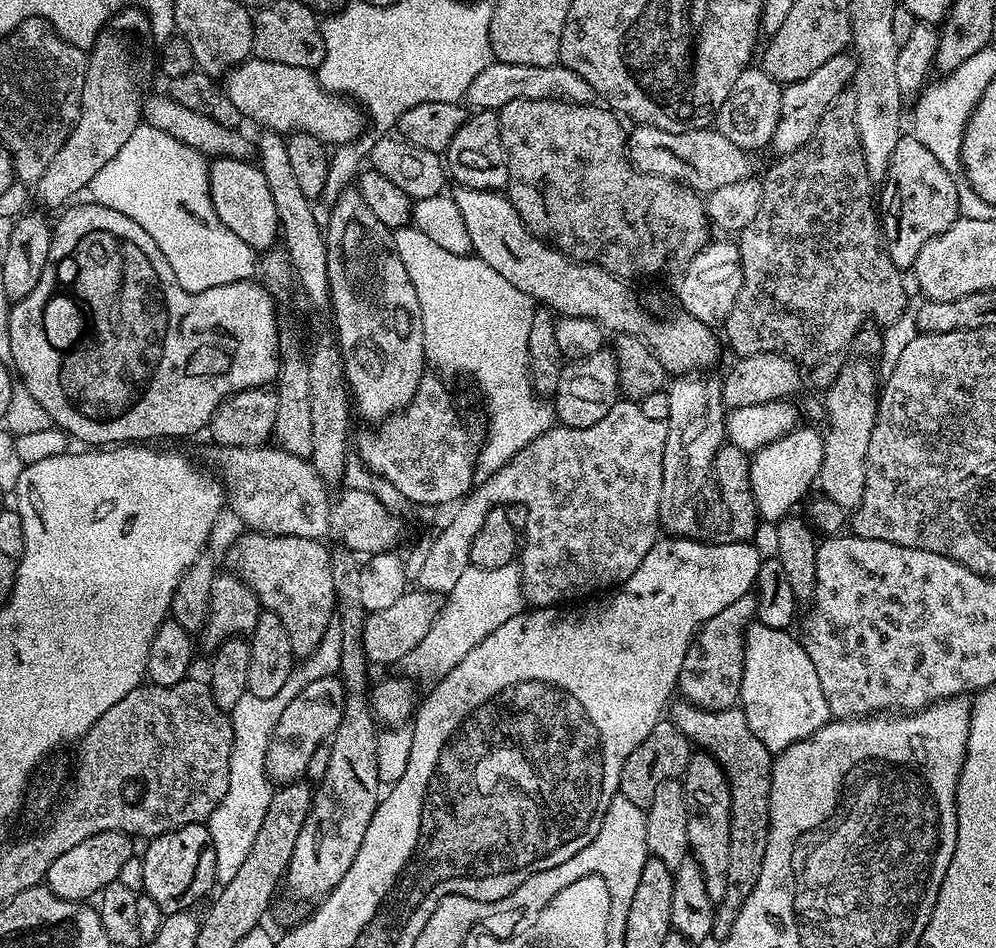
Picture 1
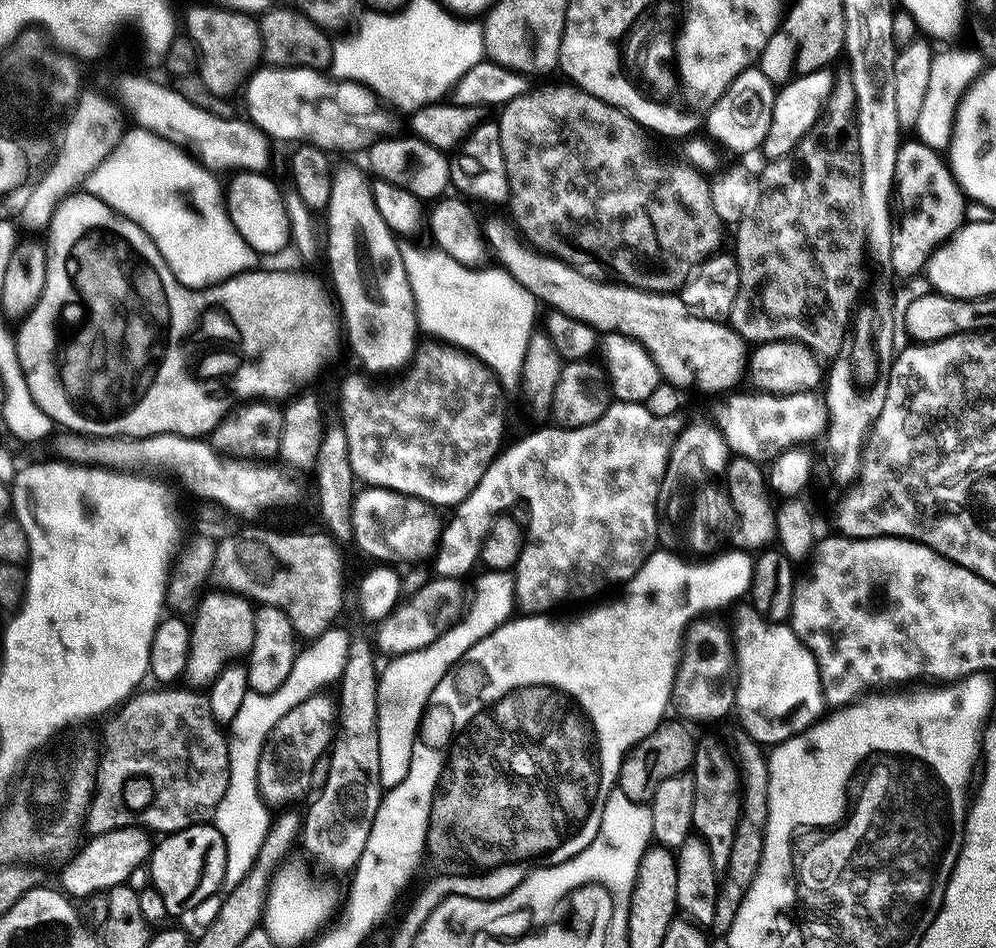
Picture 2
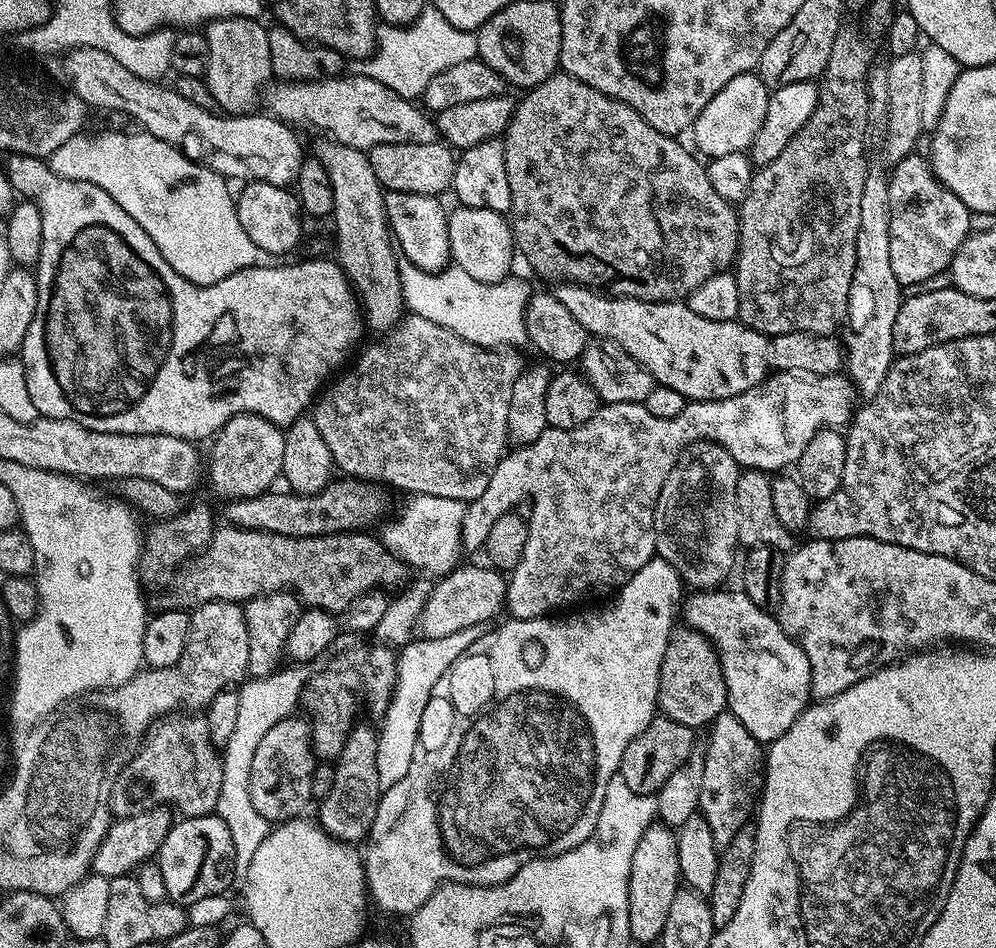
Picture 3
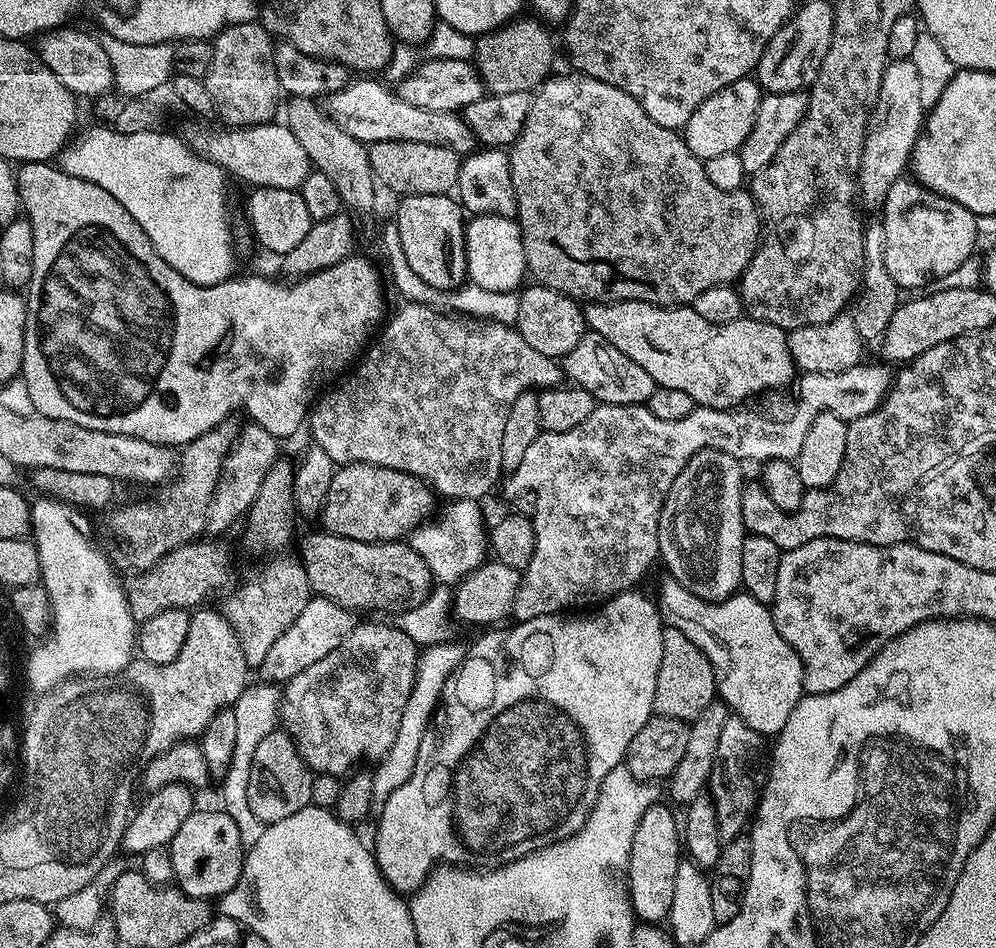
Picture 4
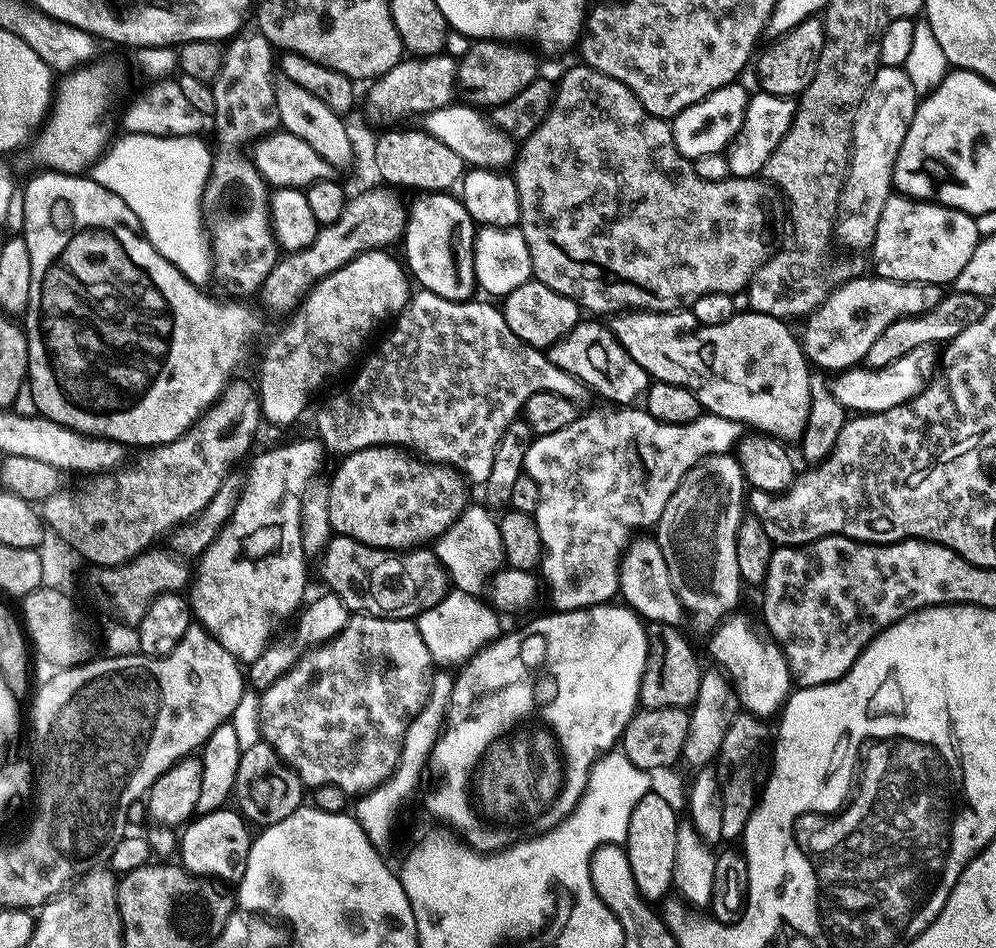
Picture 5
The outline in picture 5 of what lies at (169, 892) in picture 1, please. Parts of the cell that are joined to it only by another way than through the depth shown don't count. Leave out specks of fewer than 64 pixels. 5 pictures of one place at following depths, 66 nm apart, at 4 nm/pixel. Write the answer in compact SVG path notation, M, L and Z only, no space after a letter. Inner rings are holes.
M225 806L205 812L183 825L181 832L184 833L178 836L178 860L188 873L217 882L238 882L242 878L254 836L251 831L248 833L249 823L239 811L230 809Z

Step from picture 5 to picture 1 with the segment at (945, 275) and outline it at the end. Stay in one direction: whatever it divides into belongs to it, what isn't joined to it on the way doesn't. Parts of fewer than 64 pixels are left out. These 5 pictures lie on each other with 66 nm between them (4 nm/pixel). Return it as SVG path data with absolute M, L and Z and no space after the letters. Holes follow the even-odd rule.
M914 134L901 135L898 146L894 146L888 176L896 183L896 201L888 217L885 220L883 217L882 240L892 265L908 270L913 267L918 254L922 254L922 246L926 246L926 242L956 223L960 216L958 184L952 181L955 180L953 173L947 172L942 162L938 162L938 158L934 158L934 154L930 154L930 150L926 150Z

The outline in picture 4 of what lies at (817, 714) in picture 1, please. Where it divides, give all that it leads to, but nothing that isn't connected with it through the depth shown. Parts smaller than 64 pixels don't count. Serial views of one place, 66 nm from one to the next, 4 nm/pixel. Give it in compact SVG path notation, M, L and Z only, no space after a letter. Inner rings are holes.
M667 582L660 588L658 607L660 619L667 627L682 630L702 654L710 662L716 675L716 690L719 699L727 704L731 715L742 718L746 726L758 730L765 738L775 737L786 726L786 718L794 710L794 706L805 695L804 663L798 658L796 651L788 645L786 638L778 634L778 626L774 626L774 618L769 605L758 602L749 592L738 590L733 596L724 600L706 601L698 598L698 594L690 594L686 586L675 582Z

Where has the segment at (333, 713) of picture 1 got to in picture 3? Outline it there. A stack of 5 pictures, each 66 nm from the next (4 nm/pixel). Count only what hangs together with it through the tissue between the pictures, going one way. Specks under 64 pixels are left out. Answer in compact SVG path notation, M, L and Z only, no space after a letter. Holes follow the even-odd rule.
M300 714L287 716L277 722L263 735L251 763L250 797L254 810L269 822L303 817L307 813L304 811L308 803L314 800L312 779L317 763L318 757L312 750L311 723Z

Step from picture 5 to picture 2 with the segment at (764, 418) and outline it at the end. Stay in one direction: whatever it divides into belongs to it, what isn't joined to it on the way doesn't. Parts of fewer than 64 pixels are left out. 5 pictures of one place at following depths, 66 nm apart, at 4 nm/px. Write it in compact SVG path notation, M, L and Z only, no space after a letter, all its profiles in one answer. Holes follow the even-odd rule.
M507 219L504 220L492 220L485 225L484 232L491 255L496 255L500 259L497 260L499 267L511 274L522 286L526 286L526 290L530 290L530 294L535 296L541 305L549 304L547 306L549 309L570 314L570 318L578 318L578 322L586 322L586 326L595 328L597 333L617 332L626 334L631 340L637 340L648 351L650 358L654 358L654 366L658 366L661 377L681 390L697 388L700 392L728 394L739 385L736 383L740 379L745 379L750 361L750 348L727 323L692 315L691 310L676 294L644 292L641 288L630 288L627 284L609 282L607 279L595 280L594 277L587 276L589 274L587 271L573 268L565 260L555 260L552 256L537 252L521 239L515 227Z

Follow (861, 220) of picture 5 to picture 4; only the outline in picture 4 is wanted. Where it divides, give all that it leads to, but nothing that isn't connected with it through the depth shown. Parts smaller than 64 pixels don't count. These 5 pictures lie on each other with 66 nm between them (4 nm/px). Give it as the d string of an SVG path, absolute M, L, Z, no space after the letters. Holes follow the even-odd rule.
M892 60L882 74L876 105L868 117L868 133L860 159L858 192L868 204L883 205L884 196L896 180L905 175L920 129L924 126L926 109L922 106L918 70L912 60Z

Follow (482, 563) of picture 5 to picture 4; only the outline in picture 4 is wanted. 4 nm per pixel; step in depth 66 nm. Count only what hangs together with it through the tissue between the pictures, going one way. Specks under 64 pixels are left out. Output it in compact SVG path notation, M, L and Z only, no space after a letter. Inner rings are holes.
M448 504L443 508L444 505L435 518L425 520L410 533L410 543L432 571L433 581L444 586L454 586L472 573L479 564L485 563L490 545L486 524L484 528L484 516L478 505Z

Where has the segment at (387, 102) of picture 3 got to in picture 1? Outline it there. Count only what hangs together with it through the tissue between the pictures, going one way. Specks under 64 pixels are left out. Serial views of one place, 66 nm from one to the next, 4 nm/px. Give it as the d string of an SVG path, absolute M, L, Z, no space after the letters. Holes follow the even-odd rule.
M249 58L227 73L227 80L228 97L234 106L238 106L241 117L248 119L249 116L273 132L305 132L324 144L339 146L352 143L365 131L366 116L361 105L347 95L325 90L307 68L282 66L278 62Z

